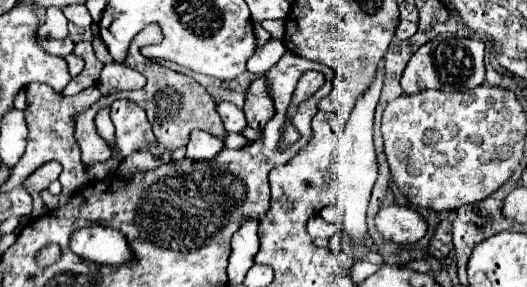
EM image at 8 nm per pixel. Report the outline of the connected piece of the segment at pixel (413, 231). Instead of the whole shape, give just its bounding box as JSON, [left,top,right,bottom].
[374,204,428,244]

